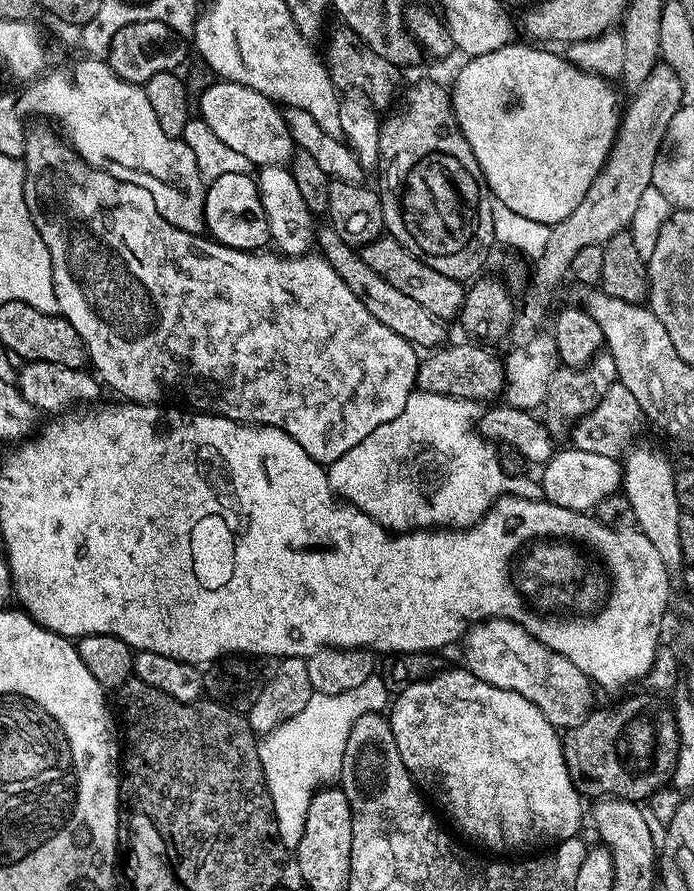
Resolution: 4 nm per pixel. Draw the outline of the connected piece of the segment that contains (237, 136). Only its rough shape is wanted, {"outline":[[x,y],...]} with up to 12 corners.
{"outline":[[217,79],[199,119],[254,166],[294,155],[285,113],[268,97]]}

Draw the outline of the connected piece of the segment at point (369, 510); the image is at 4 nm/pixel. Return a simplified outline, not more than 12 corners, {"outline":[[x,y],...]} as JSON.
{"outline":[[413,390],[327,465],[393,533],[470,528],[509,494],[481,401]]}

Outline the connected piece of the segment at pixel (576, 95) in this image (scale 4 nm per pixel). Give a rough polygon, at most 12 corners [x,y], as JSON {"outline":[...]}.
{"outline":[[513,42],[452,109],[493,197],[551,226],[604,171],[611,79]]}

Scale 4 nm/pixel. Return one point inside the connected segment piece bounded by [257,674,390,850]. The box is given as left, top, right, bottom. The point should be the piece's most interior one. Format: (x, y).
(304, 754)

